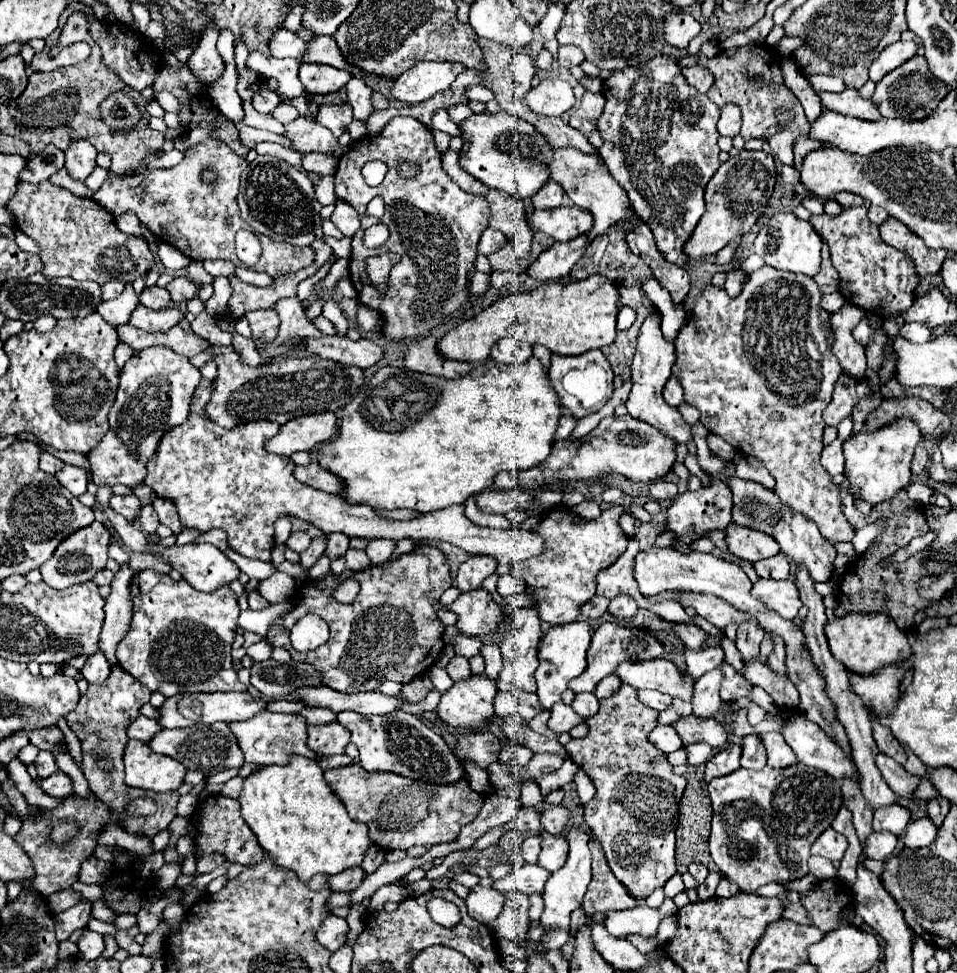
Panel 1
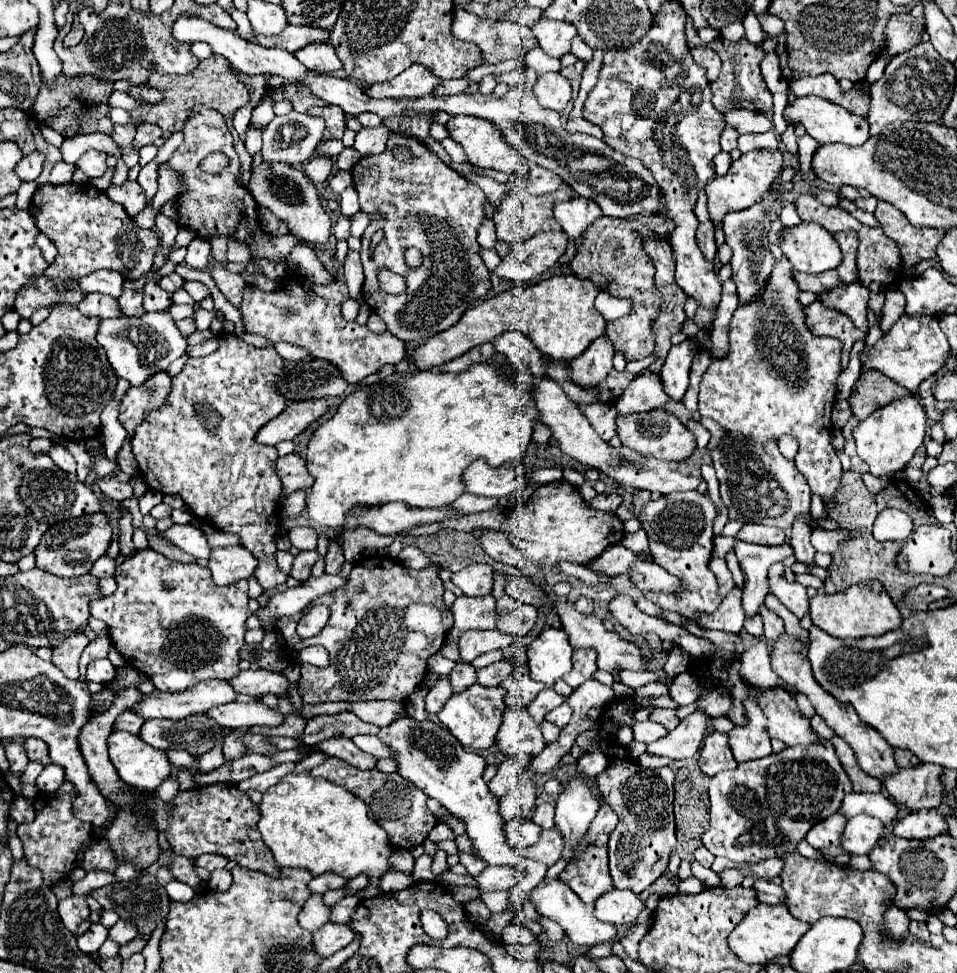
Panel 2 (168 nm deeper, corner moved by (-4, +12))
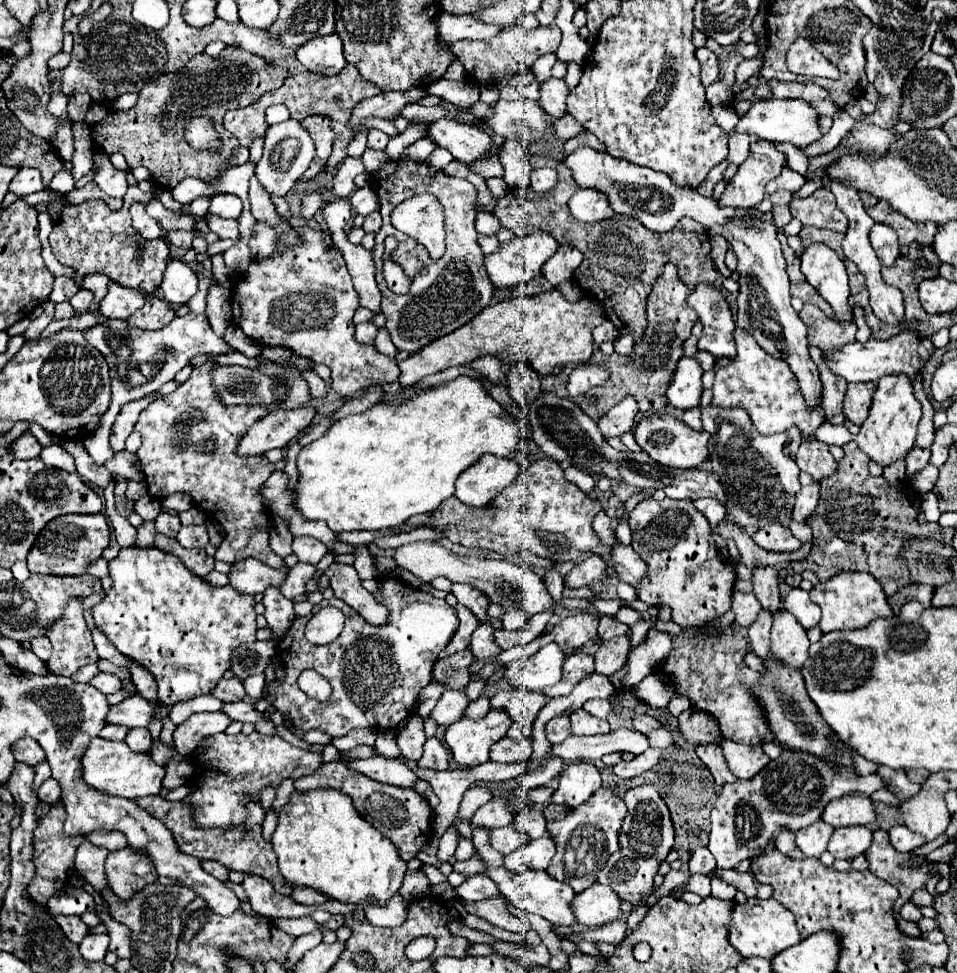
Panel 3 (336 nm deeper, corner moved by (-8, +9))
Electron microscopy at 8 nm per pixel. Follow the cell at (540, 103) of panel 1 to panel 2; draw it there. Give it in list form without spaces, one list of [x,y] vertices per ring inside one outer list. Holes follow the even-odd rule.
[[[544,73],[538,77],[534,85],[534,95],[542,107],[548,107],[560,113],[564,111],[564,107],[572,97],[572,85],[560,73]]]

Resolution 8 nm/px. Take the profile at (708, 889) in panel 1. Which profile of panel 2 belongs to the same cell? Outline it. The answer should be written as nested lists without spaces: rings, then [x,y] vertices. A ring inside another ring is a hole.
[[[690,877],[686,881],[680,881],[680,893],[688,893],[688,895],[698,895],[704,891],[704,883],[696,877]]]

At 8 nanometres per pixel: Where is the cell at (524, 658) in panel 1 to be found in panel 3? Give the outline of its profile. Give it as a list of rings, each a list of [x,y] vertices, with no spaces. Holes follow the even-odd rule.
[[[500,690],[490,700],[492,710],[504,710],[512,722],[508,730],[508,738],[532,744],[532,726],[546,704],[546,694],[542,692],[526,692],[526,690]]]

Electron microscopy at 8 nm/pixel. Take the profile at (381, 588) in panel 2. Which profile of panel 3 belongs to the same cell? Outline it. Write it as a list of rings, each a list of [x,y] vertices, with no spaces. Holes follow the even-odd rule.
[[[382,580],[380,588],[382,596],[386,596],[384,604],[390,608],[390,624],[370,626],[342,602],[340,610],[346,616],[346,624],[332,644],[316,646],[300,638],[300,618],[294,620],[288,634],[278,642],[276,652],[284,666],[284,676],[266,682],[264,700],[272,702],[282,716],[292,718],[294,728],[302,732],[316,728],[336,738],[346,736],[354,728],[392,730],[412,714],[418,692],[432,680],[436,656],[448,646],[458,628],[456,610],[402,580]],[[412,604],[416,610],[410,610]],[[306,668],[314,668],[330,682],[332,696],[326,702],[306,698],[298,688],[296,680]]]

